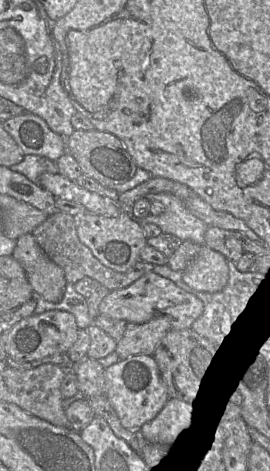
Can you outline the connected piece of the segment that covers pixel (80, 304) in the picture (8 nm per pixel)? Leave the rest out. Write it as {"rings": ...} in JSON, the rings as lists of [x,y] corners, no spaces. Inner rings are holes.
{"rings":[[[68,282],[62,286],[59,300],[56,303],[45,301],[40,297],[34,297],[36,298],[36,307],[33,314],[41,314],[50,310],[67,311],[74,316],[78,328],[86,329],[92,324],[84,298]]]}

